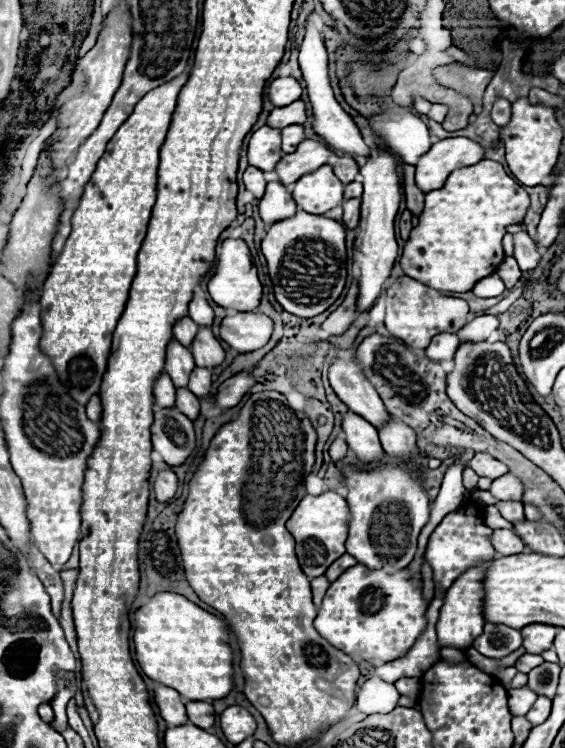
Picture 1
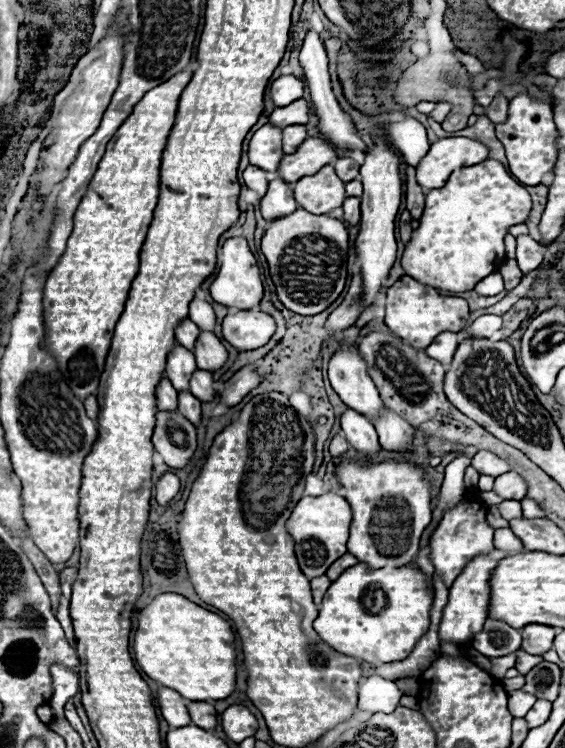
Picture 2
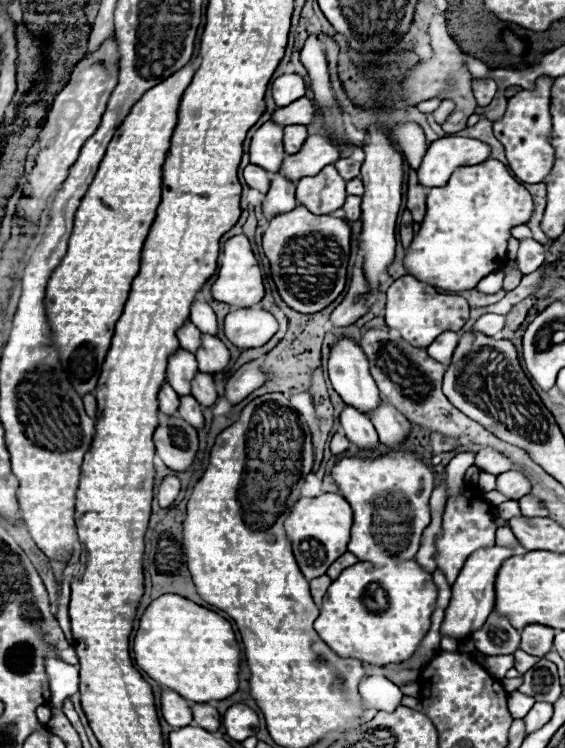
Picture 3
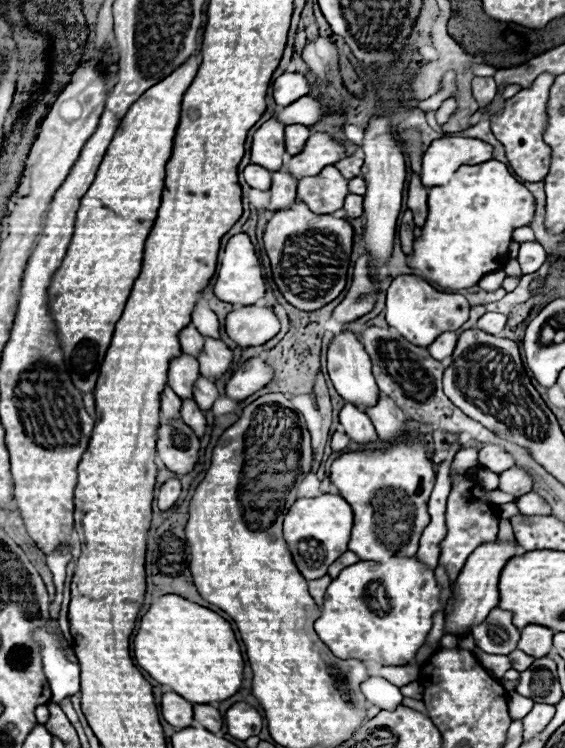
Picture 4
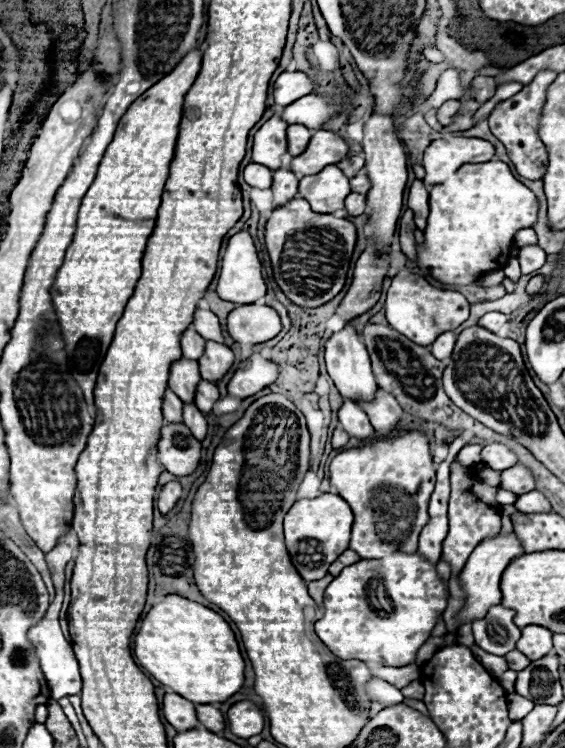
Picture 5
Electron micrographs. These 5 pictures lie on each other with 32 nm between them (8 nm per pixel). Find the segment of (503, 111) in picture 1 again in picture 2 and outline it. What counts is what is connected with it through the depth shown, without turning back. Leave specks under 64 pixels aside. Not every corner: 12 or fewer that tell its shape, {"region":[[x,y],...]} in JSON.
{"region":[[496,96],[488,106],[486,116],[494,124],[504,122],[508,100]]}

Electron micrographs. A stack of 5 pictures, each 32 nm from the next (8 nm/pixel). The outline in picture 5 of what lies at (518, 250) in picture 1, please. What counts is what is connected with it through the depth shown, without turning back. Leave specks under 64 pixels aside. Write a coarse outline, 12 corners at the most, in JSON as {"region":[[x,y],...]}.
{"region":[[540,246],[520,248],[522,274],[544,266],[546,252]]}

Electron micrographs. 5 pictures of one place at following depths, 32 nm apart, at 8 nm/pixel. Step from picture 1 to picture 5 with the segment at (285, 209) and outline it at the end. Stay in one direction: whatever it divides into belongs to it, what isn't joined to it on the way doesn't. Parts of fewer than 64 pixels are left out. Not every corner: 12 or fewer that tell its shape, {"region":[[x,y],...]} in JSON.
{"region":[[290,168],[274,170],[274,206],[298,192],[298,176]]}

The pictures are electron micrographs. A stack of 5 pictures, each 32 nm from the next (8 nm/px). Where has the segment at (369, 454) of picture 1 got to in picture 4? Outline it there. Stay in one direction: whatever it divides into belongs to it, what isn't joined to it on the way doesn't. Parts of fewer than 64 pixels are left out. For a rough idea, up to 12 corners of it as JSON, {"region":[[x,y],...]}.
{"region":[[346,402],[340,424],[362,446],[378,440],[372,422]]}

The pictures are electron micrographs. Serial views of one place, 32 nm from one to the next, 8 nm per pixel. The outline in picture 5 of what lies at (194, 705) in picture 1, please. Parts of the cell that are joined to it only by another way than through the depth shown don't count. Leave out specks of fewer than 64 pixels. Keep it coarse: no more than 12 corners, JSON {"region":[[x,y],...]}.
{"region":[[210,704],[196,706],[200,724],[222,732],[226,720]]}

